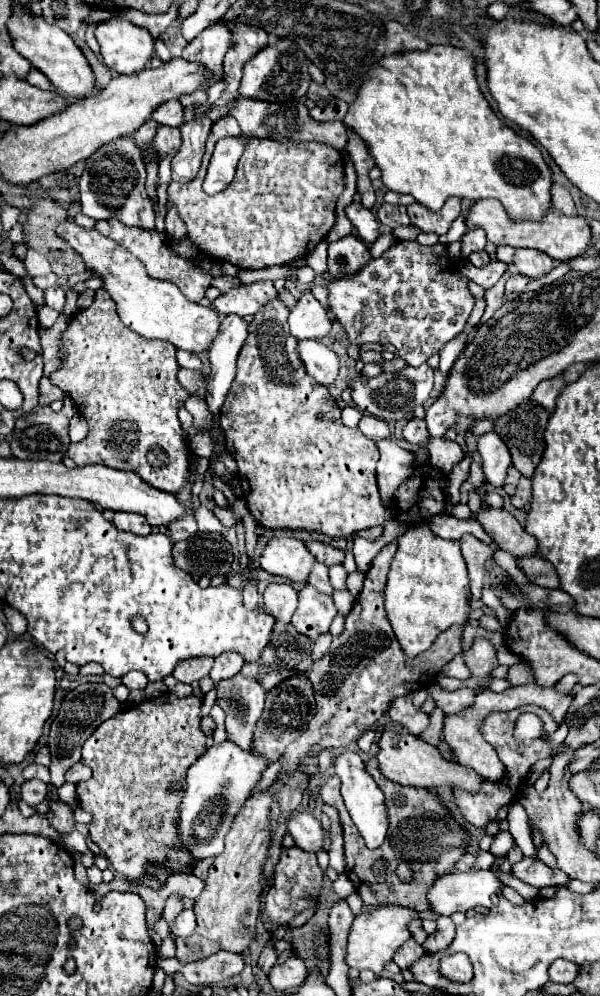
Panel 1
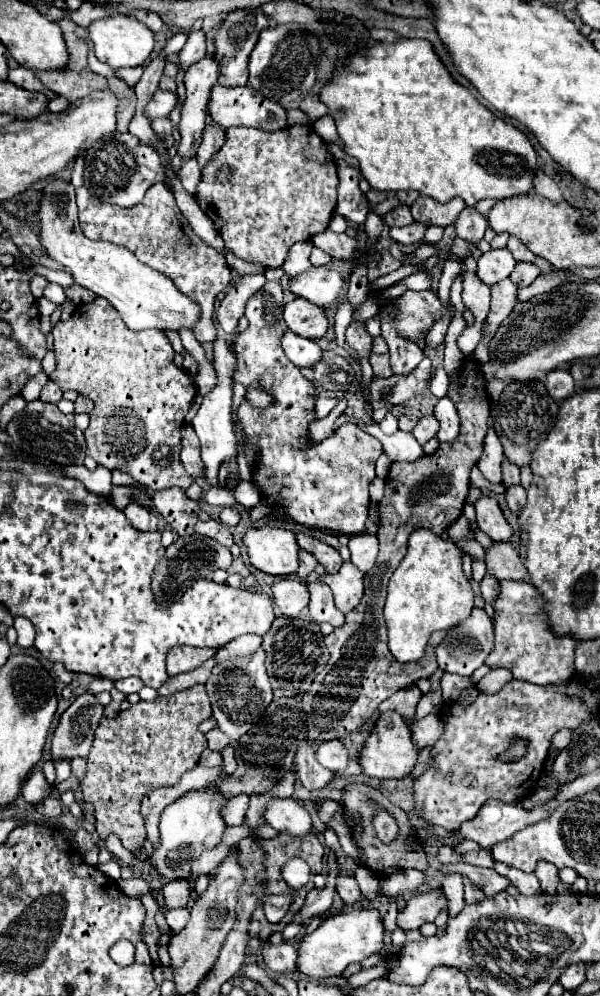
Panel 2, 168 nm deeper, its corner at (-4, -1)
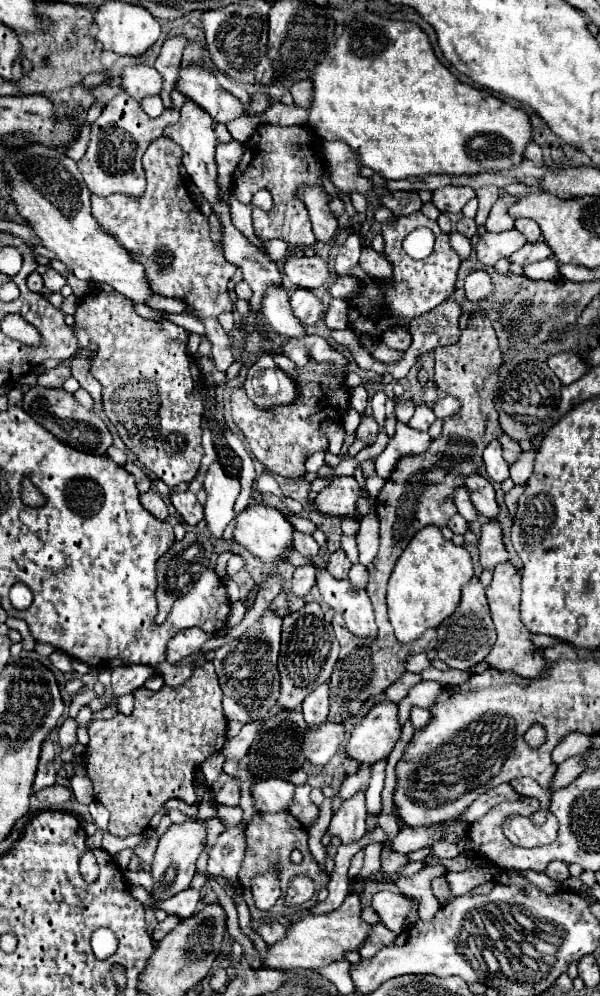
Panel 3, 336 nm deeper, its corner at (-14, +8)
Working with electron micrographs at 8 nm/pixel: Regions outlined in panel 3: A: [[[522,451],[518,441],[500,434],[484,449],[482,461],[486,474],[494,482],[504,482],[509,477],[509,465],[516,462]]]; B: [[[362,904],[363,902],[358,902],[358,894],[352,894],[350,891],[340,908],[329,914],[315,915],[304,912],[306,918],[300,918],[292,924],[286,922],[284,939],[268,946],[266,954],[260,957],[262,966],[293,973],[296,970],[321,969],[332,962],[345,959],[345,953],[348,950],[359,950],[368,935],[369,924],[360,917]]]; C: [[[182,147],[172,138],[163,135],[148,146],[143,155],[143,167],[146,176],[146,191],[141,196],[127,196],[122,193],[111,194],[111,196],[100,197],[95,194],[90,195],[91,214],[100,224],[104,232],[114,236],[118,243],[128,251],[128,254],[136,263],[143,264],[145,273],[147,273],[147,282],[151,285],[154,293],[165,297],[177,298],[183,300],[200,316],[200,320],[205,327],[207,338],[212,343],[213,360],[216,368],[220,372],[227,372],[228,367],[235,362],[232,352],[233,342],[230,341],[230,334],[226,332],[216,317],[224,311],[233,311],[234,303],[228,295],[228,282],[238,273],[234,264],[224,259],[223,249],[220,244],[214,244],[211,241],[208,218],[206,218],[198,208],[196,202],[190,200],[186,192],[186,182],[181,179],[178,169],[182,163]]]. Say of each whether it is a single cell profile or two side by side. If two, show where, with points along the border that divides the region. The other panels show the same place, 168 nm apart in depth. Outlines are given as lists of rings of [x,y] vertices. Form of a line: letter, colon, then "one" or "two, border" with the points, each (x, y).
A: two, border (497, 439), (501, 447), (501, 456), (509, 464)
B: one
C: one

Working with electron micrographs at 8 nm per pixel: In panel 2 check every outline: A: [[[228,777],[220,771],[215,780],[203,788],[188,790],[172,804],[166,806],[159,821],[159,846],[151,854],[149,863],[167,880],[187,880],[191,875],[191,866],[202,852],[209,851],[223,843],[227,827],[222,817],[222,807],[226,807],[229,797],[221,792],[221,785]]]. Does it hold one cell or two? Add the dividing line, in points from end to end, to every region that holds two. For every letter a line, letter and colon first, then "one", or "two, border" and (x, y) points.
A: one

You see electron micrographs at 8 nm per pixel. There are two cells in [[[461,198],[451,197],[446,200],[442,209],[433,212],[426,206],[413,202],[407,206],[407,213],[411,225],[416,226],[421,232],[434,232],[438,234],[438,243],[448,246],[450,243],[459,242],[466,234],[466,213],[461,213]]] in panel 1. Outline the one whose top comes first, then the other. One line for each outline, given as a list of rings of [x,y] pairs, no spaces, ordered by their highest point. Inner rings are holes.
[[[451,197],[438,212],[433,212],[419,202],[413,202],[407,206],[407,213],[411,225],[419,228],[421,232],[434,232],[439,237],[448,232],[450,225],[461,214],[460,202],[461,198]]]
[[[461,213],[457,217],[456,220],[450,225],[451,227],[448,229],[448,232],[446,234],[443,234],[442,236],[439,236],[438,243],[442,244],[443,246],[448,246],[450,243],[459,242],[461,240],[461,237],[466,234],[466,231],[468,231],[468,228],[466,226],[466,213]]]

